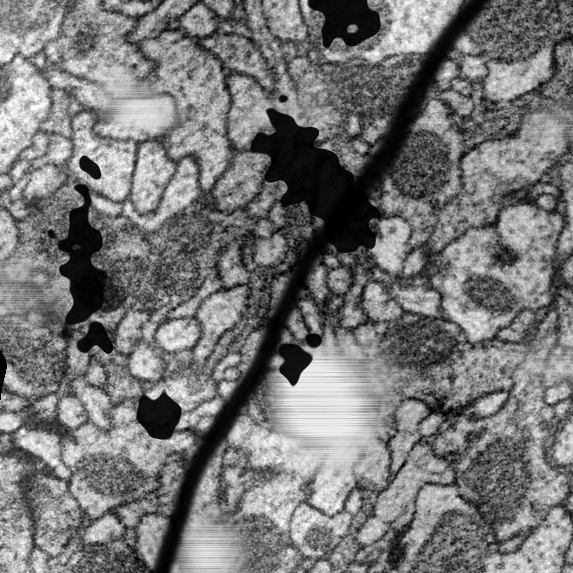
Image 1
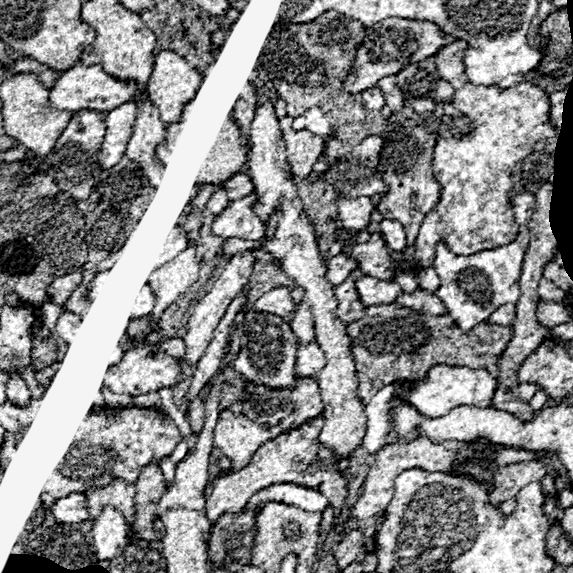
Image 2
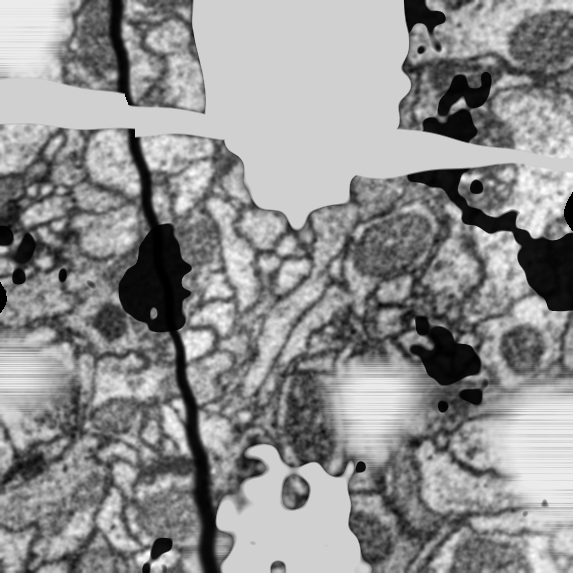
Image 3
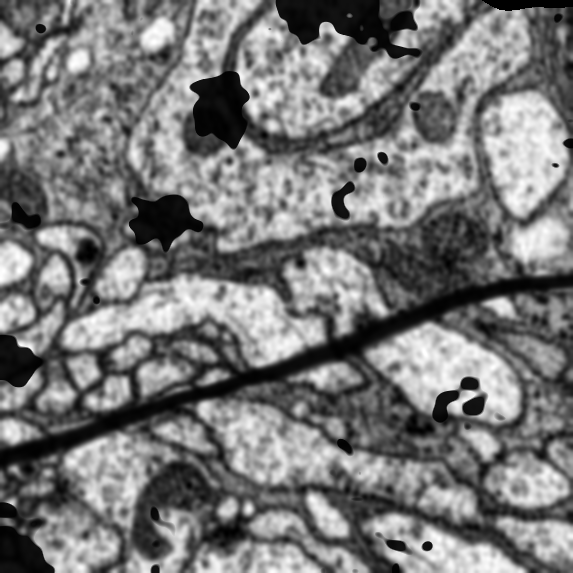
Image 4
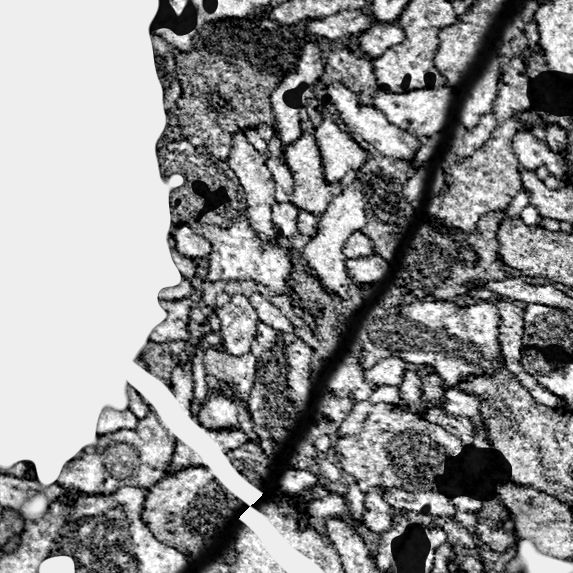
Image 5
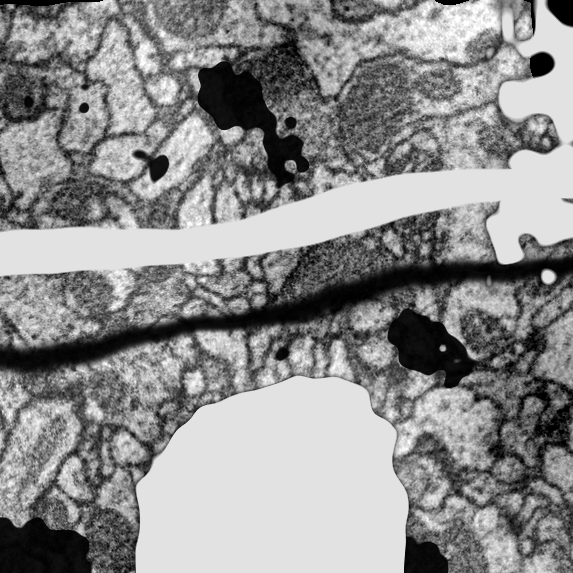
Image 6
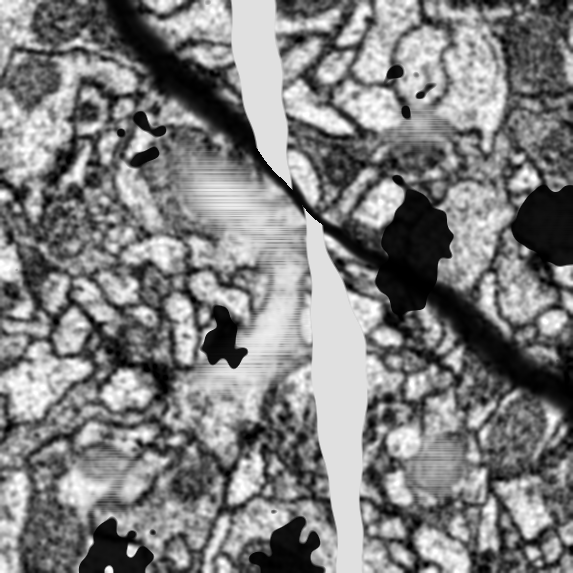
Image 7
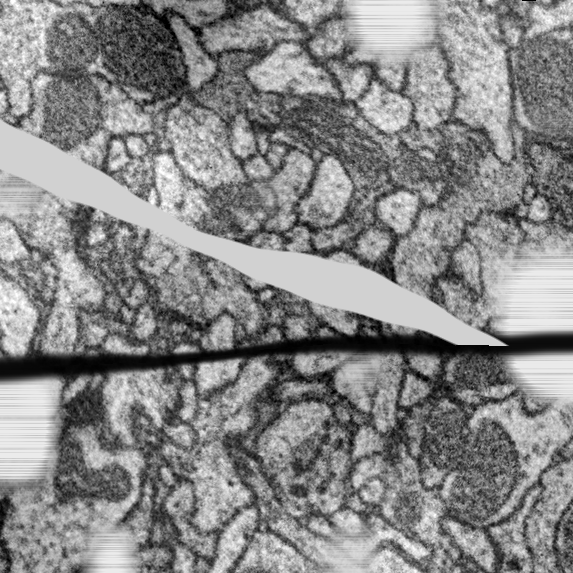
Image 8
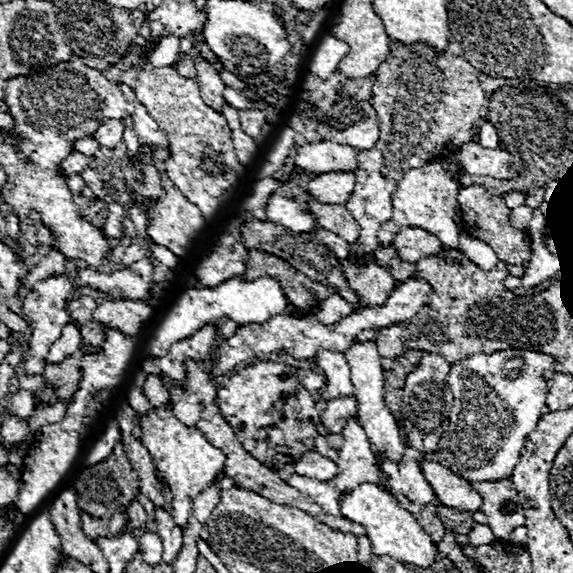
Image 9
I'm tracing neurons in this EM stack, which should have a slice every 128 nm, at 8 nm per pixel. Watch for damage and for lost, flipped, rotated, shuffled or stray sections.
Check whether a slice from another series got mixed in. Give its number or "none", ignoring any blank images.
4

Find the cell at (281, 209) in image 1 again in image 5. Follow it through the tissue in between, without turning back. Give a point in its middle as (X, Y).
(283, 175)

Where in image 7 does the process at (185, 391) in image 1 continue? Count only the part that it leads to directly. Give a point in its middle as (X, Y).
(311, 414)

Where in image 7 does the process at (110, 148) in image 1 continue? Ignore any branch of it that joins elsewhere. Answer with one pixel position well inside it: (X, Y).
(476, 98)

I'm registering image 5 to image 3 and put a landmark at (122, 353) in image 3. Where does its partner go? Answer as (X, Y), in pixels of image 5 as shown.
(465, 304)

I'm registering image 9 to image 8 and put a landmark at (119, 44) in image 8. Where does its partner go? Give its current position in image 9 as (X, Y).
(88, 32)

